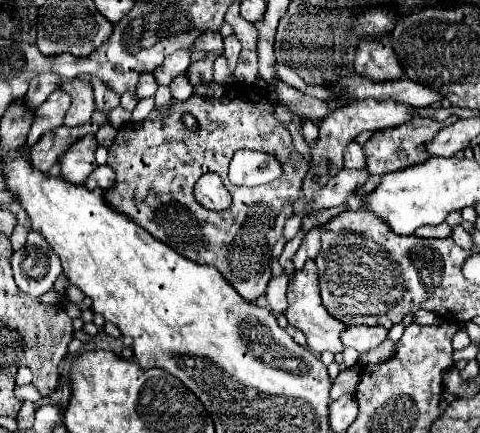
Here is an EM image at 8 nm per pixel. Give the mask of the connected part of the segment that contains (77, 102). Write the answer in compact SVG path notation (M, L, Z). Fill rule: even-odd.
M72 79L72 81L64 81L62 83L62 89L66 93L72 95L72 105L66 113L66 119L64 119L64 125L68 127L78 127L78 125L84 125L92 113L94 113L94 95L92 95L92 85L84 79Z

